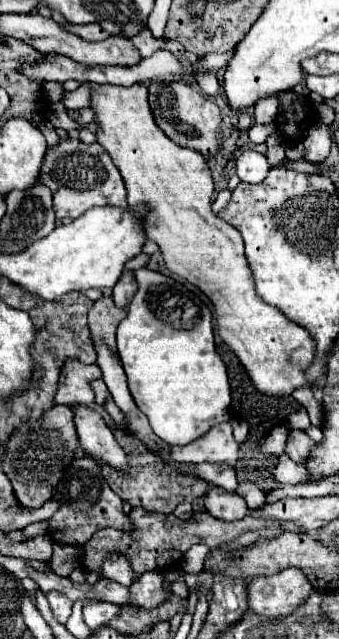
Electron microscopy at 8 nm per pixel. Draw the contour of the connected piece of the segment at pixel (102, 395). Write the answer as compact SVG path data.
M102 379L94 380L91 383L91 386L95 393L95 403L102 406L105 402L105 399L109 396L109 391Z

